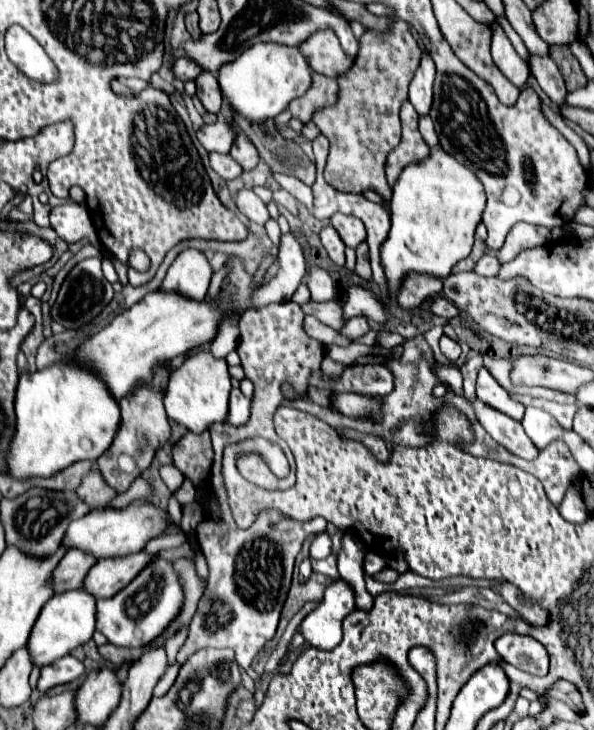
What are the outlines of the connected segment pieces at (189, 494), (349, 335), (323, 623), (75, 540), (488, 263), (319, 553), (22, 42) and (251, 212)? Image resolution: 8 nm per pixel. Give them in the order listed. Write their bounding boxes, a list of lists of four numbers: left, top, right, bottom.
[[175,479,195,505],[339,317,369,341],[301,581,355,649],[63,501,173,559],[473,255,501,277],[311,533,331,559],[5,25,57,83],[235,189,269,225]]

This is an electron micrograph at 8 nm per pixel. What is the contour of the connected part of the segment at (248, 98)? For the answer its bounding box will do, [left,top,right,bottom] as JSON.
[219,43,311,121]

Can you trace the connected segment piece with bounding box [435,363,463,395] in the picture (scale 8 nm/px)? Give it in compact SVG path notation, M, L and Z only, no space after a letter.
M437 363L435 369L438 378L443 382L448 383L455 393L459 395L463 393L463 389L461 388L461 380L463 380L463 378L457 367Z

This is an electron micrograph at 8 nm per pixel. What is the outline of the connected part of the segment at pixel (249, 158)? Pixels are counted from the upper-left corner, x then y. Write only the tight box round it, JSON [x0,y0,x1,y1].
[231,133,259,169]

